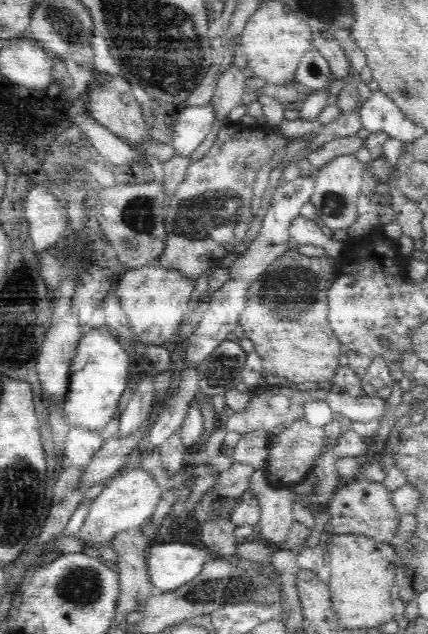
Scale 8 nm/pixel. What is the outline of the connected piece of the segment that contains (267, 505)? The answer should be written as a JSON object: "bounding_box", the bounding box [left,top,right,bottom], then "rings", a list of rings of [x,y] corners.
{"bounding_box":[249,469,302,547],"rings":[[[262,469],[250,476],[249,489],[261,505],[260,535],[264,535],[273,547],[281,546],[295,523],[292,507],[302,499],[290,488],[271,486]]]}

